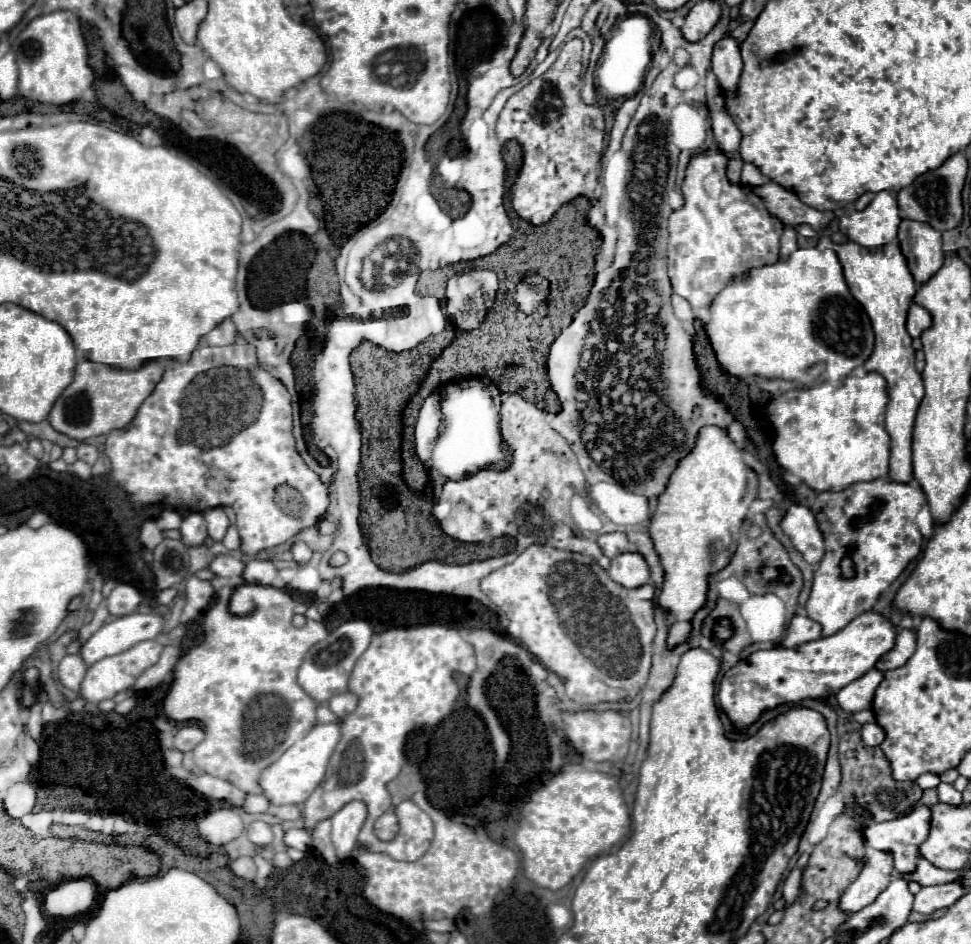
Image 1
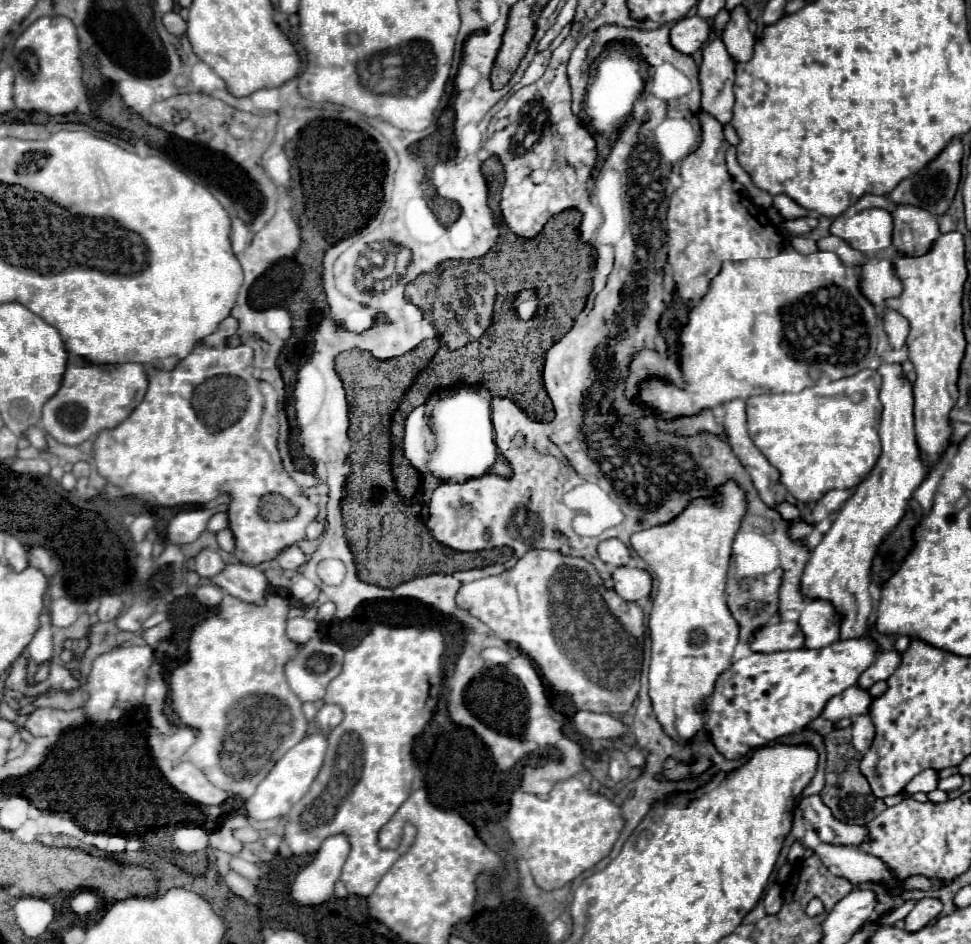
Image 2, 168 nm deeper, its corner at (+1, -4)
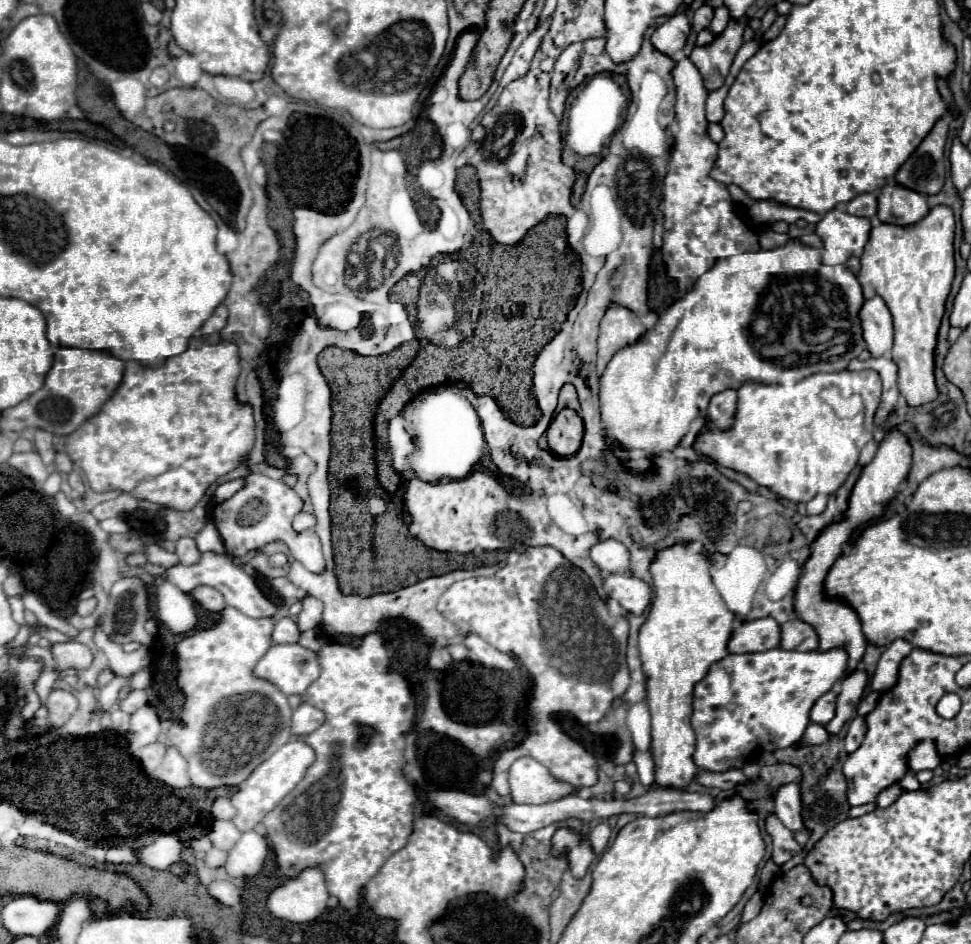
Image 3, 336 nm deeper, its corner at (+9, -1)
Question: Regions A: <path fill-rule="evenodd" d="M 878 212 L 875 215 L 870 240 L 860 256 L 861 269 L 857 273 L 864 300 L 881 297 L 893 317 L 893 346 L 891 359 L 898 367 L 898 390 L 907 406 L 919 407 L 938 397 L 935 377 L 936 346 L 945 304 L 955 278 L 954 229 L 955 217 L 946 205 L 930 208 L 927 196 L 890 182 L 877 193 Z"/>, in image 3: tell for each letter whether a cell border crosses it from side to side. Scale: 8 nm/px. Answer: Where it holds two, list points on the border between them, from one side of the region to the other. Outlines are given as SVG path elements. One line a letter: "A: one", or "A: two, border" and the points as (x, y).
A: two, border (930, 208), (922, 218), (903, 226), (875, 222)

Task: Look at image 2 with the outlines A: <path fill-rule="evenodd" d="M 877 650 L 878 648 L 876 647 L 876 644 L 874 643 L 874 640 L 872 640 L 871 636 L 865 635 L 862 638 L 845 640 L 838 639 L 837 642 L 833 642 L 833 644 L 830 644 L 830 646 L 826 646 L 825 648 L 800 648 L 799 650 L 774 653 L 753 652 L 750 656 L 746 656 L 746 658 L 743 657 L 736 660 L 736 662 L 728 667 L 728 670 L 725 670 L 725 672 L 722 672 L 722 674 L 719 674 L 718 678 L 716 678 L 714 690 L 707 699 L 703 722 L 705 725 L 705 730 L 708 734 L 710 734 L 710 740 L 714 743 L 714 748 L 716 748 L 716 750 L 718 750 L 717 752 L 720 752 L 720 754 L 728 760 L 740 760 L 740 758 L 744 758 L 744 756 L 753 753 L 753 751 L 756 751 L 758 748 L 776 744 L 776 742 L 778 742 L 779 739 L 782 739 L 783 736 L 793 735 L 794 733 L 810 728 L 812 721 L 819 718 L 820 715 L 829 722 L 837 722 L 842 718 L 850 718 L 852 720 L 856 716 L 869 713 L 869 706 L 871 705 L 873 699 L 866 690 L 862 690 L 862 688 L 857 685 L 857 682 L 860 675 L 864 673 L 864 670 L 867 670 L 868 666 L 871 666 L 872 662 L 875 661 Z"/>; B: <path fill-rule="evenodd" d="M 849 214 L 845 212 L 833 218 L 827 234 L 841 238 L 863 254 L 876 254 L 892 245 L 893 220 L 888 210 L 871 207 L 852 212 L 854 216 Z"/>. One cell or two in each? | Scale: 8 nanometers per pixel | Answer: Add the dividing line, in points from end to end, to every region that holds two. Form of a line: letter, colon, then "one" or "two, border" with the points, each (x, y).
A: two, border (856, 685), (850, 685), (833, 696), (823, 706), (821, 714)
B: one

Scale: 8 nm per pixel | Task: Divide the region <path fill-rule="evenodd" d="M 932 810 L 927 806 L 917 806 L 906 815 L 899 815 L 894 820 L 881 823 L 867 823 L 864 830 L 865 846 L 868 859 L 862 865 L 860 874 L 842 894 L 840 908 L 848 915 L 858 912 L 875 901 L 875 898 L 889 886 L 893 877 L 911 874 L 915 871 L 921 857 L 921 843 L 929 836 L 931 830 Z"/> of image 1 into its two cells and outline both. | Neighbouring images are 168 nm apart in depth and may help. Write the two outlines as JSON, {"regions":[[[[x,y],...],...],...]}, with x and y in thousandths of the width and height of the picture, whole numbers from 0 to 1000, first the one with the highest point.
{"regions":[[[[944,854],[933,863],[926,863],[921,869],[907,872],[893,872],[890,879],[893,903],[909,900],[918,904],[924,928],[938,926],[942,923],[946,908],[949,908],[949,893],[957,886],[959,879],[960,858],[955,854]]],[[[909,900],[897,901],[886,926],[867,947],[865,962],[873,969],[884,966],[901,954],[923,929],[920,907]]]]}

